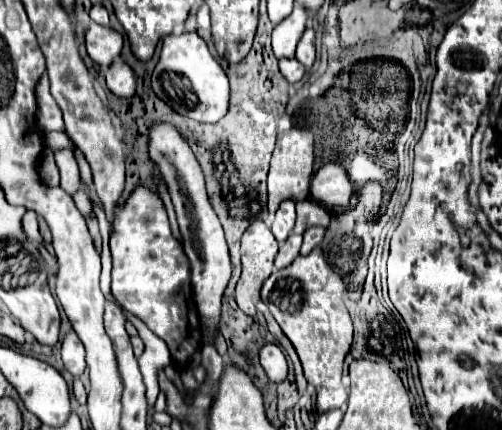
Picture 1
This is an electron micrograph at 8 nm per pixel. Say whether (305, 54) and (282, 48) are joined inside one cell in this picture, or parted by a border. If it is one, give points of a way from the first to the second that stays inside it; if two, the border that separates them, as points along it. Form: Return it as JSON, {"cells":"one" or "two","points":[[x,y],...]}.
{"cells":"two","points":[[295,57],[297,44],[299,43],[299,40],[301,39],[301,36],[303,35],[303,32],[306,30],[306,27],[308,25]]}

